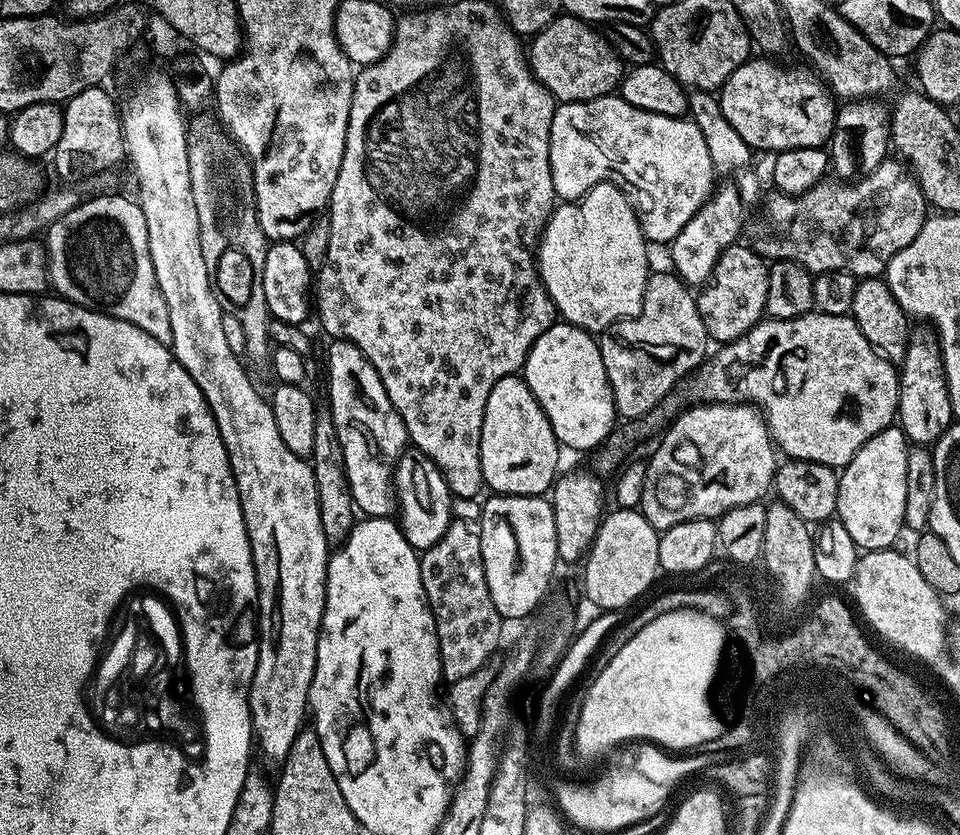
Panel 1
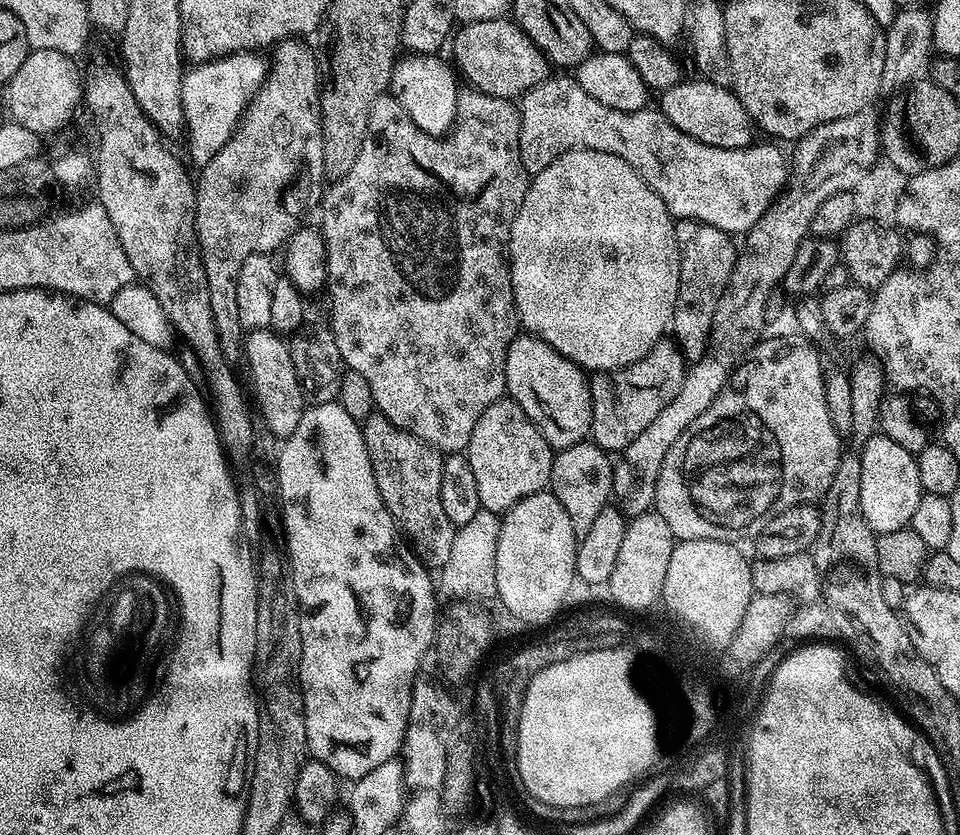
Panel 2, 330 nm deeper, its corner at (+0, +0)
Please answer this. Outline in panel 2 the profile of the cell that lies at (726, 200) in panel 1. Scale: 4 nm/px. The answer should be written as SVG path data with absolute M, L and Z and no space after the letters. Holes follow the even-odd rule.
M677 219L675 225L676 245L680 251L680 285L670 332L684 353L685 361L693 362L708 351L714 310L717 309L718 298L722 298L730 282L730 274L736 265L738 244L732 241L735 239L729 233L697 220Z

